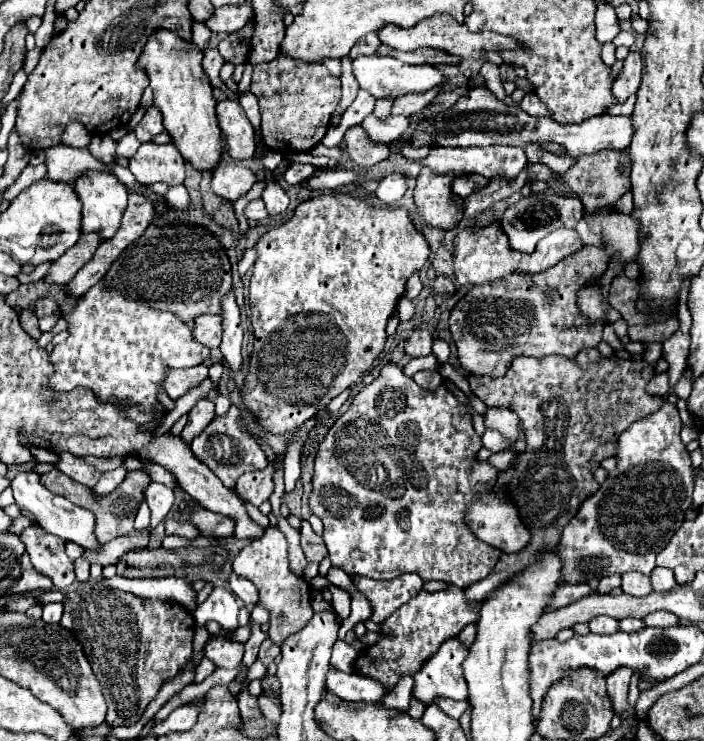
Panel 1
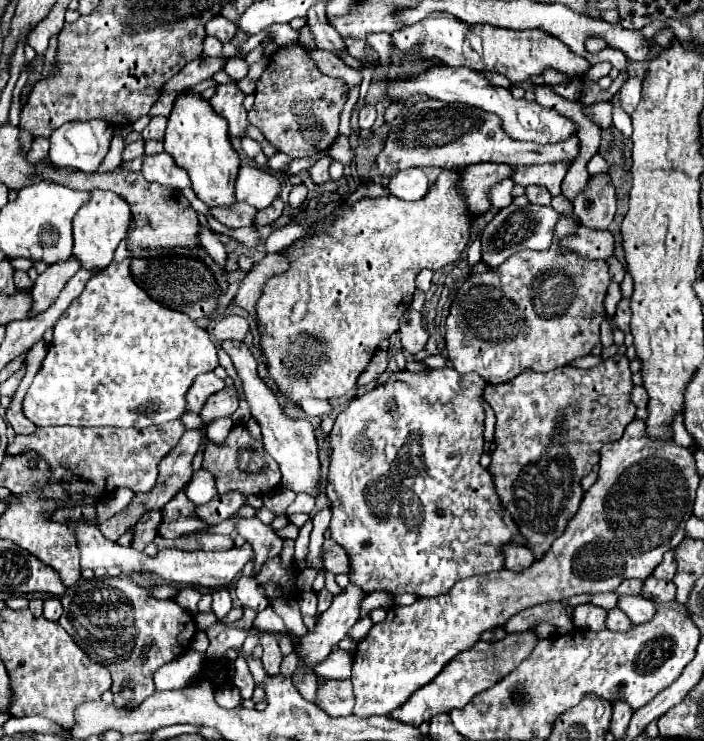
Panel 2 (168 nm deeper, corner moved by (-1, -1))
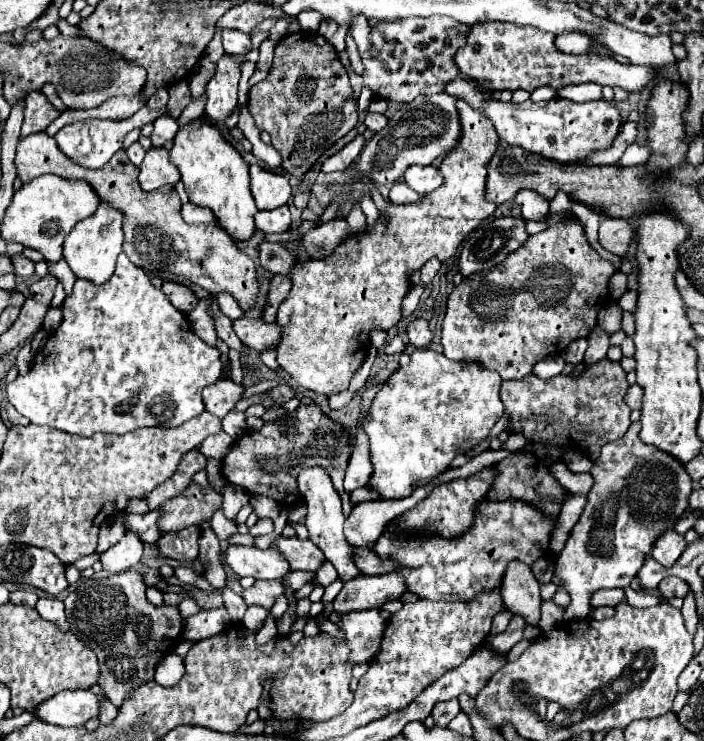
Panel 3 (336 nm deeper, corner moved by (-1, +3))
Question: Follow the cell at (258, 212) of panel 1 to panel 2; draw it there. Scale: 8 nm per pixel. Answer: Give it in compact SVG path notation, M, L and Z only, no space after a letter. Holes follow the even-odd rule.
M235 203L229 207L211 207L215 219L219 219L227 227L249 227L255 221L257 209L247 203Z

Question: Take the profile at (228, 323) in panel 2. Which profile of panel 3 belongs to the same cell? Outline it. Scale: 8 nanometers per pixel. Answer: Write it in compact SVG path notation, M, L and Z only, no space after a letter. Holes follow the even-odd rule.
M243 317L233 323L233 329L235 329L237 337L243 343L247 343L251 349L255 349L257 353L267 351L267 349L277 349L277 345L279 345L281 329L279 329L277 321L267 323L265 319Z

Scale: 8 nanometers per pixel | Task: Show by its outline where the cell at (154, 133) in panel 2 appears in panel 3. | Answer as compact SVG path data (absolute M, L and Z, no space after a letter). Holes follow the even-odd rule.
M169 115L159 117L157 121L153 121L153 125L155 125L155 129L153 129L153 133L151 133L151 143L153 143L153 145L165 145L165 143L171 141L171 139L177 135L177 131L179 131L177 121L175 121L173 117L169 117Z

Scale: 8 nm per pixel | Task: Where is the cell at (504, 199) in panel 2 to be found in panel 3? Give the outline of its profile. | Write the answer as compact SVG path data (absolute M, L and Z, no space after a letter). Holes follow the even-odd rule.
M527 189L515 197L515 203L521 207L523 219L539 221L549 213L549 203L543 197L539 197L539 193L531 193Z

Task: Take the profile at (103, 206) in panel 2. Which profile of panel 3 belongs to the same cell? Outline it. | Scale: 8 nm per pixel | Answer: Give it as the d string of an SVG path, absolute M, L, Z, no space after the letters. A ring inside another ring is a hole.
M99 203L91 217L79 221L79 225L73 227L73 231L67 235L67 241L63 241L63 259L69 263L77 279L87 279L95 285L103 285L111 279L123 243L121 221L123 215L117 209L109 207L107 203Z

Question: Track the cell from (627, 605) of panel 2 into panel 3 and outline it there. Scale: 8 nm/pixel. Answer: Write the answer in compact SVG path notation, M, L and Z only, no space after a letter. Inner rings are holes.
M599 589L599 593L591 595L591 605L599 607L599 605L617 605L621 599L625 599L623 589Z

